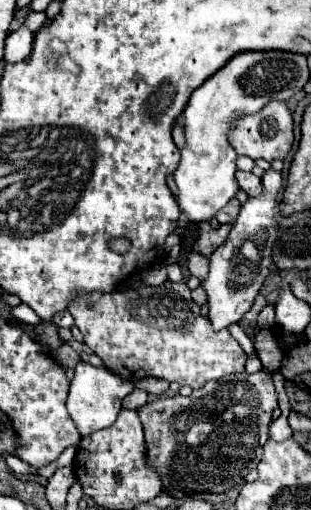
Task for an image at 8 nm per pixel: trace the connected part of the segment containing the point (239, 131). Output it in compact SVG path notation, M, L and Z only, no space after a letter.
M271 101L255 115L245 115L235 121L229 129L229 143L237 151L237 155L247 155L253 161L257 159L285 159L293 145L293 117L283 101Z

